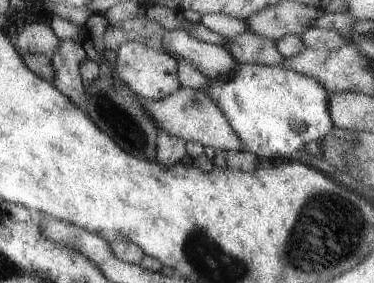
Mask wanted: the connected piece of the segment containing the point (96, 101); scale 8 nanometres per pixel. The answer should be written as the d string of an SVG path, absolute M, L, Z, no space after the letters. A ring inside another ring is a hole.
M116 75L98 77L94 83L86 85L85 89L89 101L83 108L86 108L86 113L93 123L97 124L97 127L108 134L112 140L115 140L121 149L142 159L154 161L157 155L156 143L160 130L143 109L142 98L124 82L118 81ZM116 112L118 112L118 118L116 118ZM116 120L118 120L118 124L116 124Z

